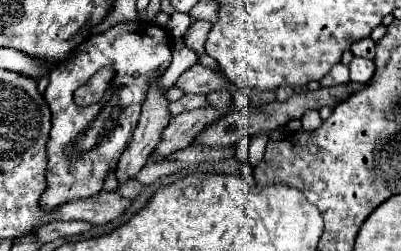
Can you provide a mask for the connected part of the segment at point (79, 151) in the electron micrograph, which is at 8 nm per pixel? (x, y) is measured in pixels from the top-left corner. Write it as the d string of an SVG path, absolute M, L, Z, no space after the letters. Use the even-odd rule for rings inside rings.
M131 23L115 25L97 37L89 37L79 45L79 49L67 61L61 61L49 75L49 87L45 89L45 101L51 109L51 133L47 141L47 191L43 193L43 205L53 209L65 201L85 199L101 191L103 181L109 171L117 169L121 153L129 147L133 139L133 129L137 127L141 115L141 103L123 105L119 91L123 87L135 85L141 75L141 93L145 97L145 69L163 71L169 65L169 45L171 37L167 31L153 23ZM111 67L115 77L105 91L105 97L89 107L77 107L73 103L73 91L87 83L99 69ZM91 129L91 137L87 137ZM85 137L85 139L83 139ZM81 141L81 145L79 145Z

